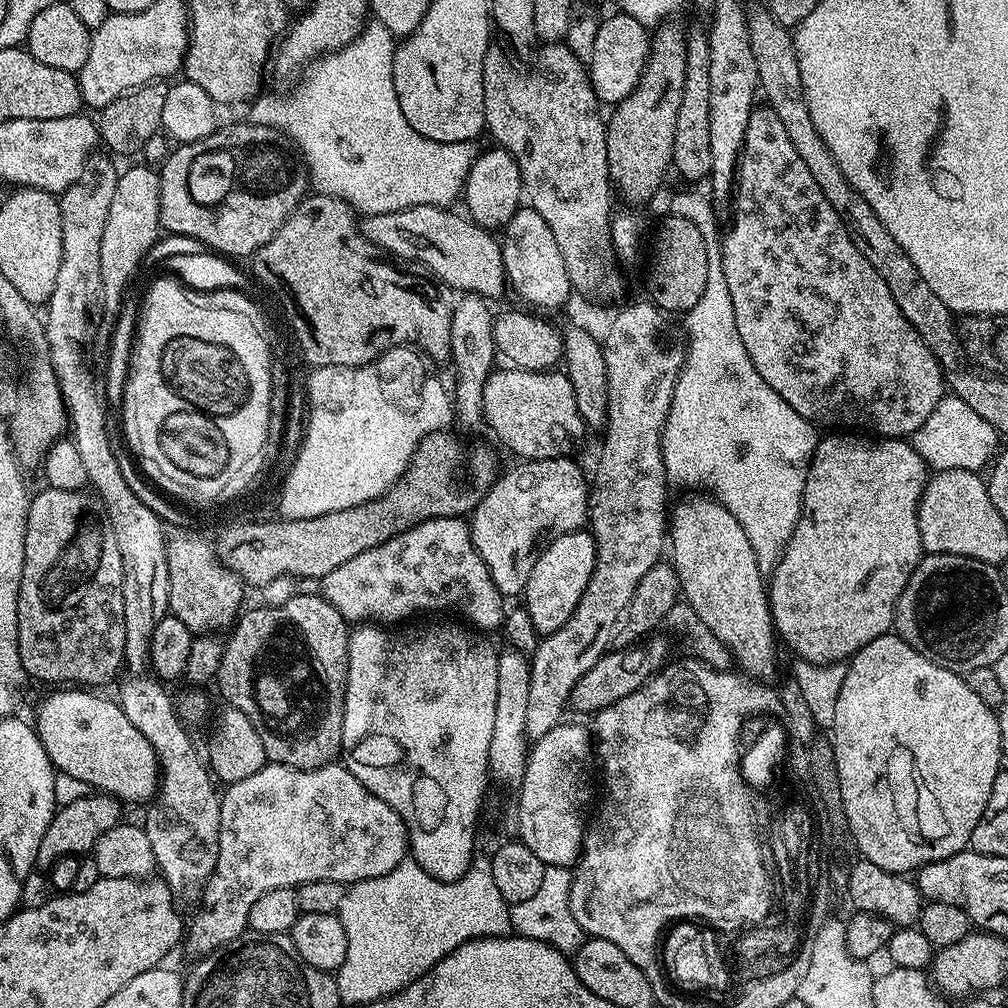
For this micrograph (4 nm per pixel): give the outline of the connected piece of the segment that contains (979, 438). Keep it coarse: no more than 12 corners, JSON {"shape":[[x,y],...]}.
{"shape":[[945,394],[910,443],[933,469],[980,472],[1002,437]]}

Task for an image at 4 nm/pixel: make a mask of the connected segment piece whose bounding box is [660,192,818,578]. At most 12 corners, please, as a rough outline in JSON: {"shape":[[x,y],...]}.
{"shape":[[713,201],[667,211],[709,256],[664,432],[669,485],[738,518],[771,577],[817,425],[754,370]]}

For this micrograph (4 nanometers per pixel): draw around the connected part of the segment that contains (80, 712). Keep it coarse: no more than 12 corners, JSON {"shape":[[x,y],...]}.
{"shape":[[52,690],[36,737],[52,767],[143,805],[154,746],[115,699]]}

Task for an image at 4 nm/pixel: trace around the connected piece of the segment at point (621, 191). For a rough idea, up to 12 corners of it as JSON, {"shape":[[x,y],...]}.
{"shape":[[655,29],[606,120],[608,179],[644,204],[672,168],[686,36]]}

